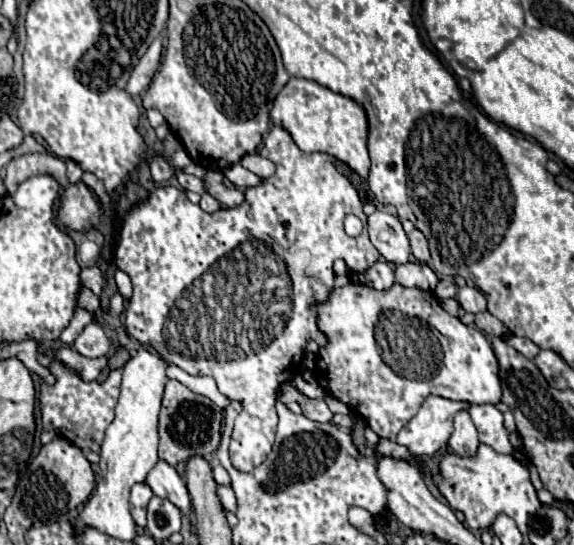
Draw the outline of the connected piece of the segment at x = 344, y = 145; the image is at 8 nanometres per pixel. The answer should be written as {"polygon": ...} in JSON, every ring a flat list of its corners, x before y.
{"polygon":[[291,78,273,102,271,120,283,126,303,152,331,154,345,162,361,178,367,178,371,164,367,154,367,116,355,100,335,94,313,80]]}

